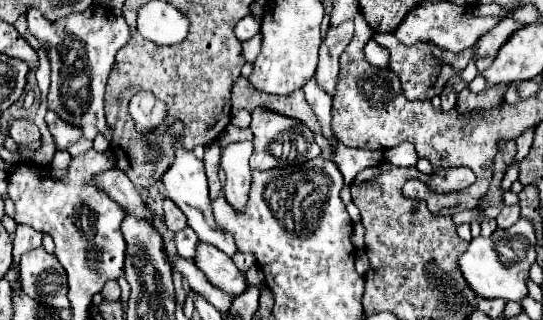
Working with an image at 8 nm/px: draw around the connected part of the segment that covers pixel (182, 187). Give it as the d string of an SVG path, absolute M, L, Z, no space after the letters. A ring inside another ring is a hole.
M177 144L177 152L175 152L175 162L173 166L165 172L165 176L161 178L167 198L173 200L181 212L187 216L187 224L195 230L197 238L201 242L207 242L215 248L219 248L221 252L225 252L227 256L237 254L237 246L235 240L229 232L225 232L221 226L217 226L215 218L213 218L213 210L211 210L211 198L209 198L209 190L207 190L207 178L205 178L205 168L203 162L195 158L193 152L187 152L181 148L181 144Z

